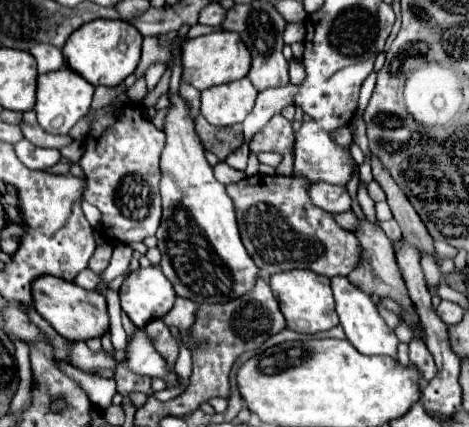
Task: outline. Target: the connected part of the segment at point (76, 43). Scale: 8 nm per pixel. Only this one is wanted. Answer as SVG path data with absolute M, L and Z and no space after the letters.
M92 20L84 24L76 32L70 34L66 46L62 48L66 64L80 72L92 86L116 86L130 76L138 62L140 62L140 48L142 48L142 34L124 20Z

